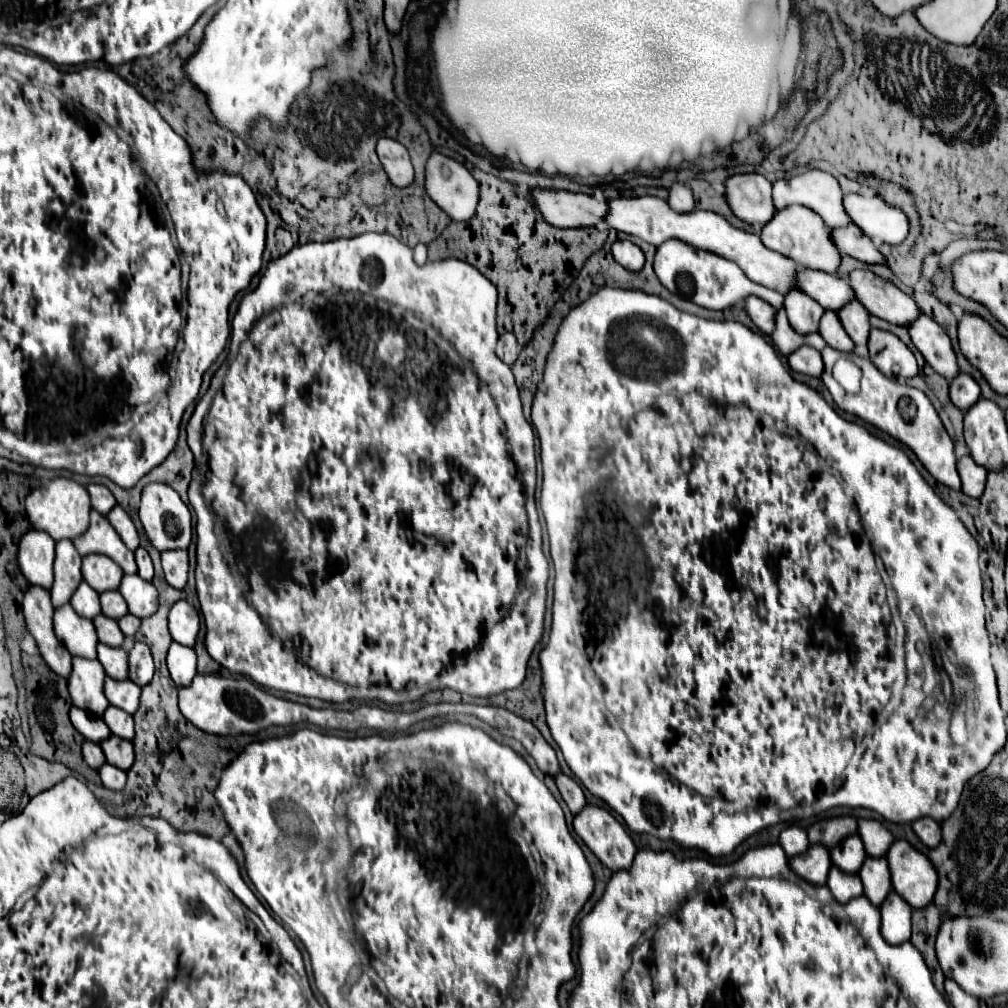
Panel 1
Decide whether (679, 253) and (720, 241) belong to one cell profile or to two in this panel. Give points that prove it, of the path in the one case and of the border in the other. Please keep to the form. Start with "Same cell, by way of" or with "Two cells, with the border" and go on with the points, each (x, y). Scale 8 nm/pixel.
Two cells, with the border (656, 247), (659, 247), (667, 240), (684, 240), (684, 243), (692, 244), (692, 247), (714, 252), (716, 255), (733, 260), (737, 264)

